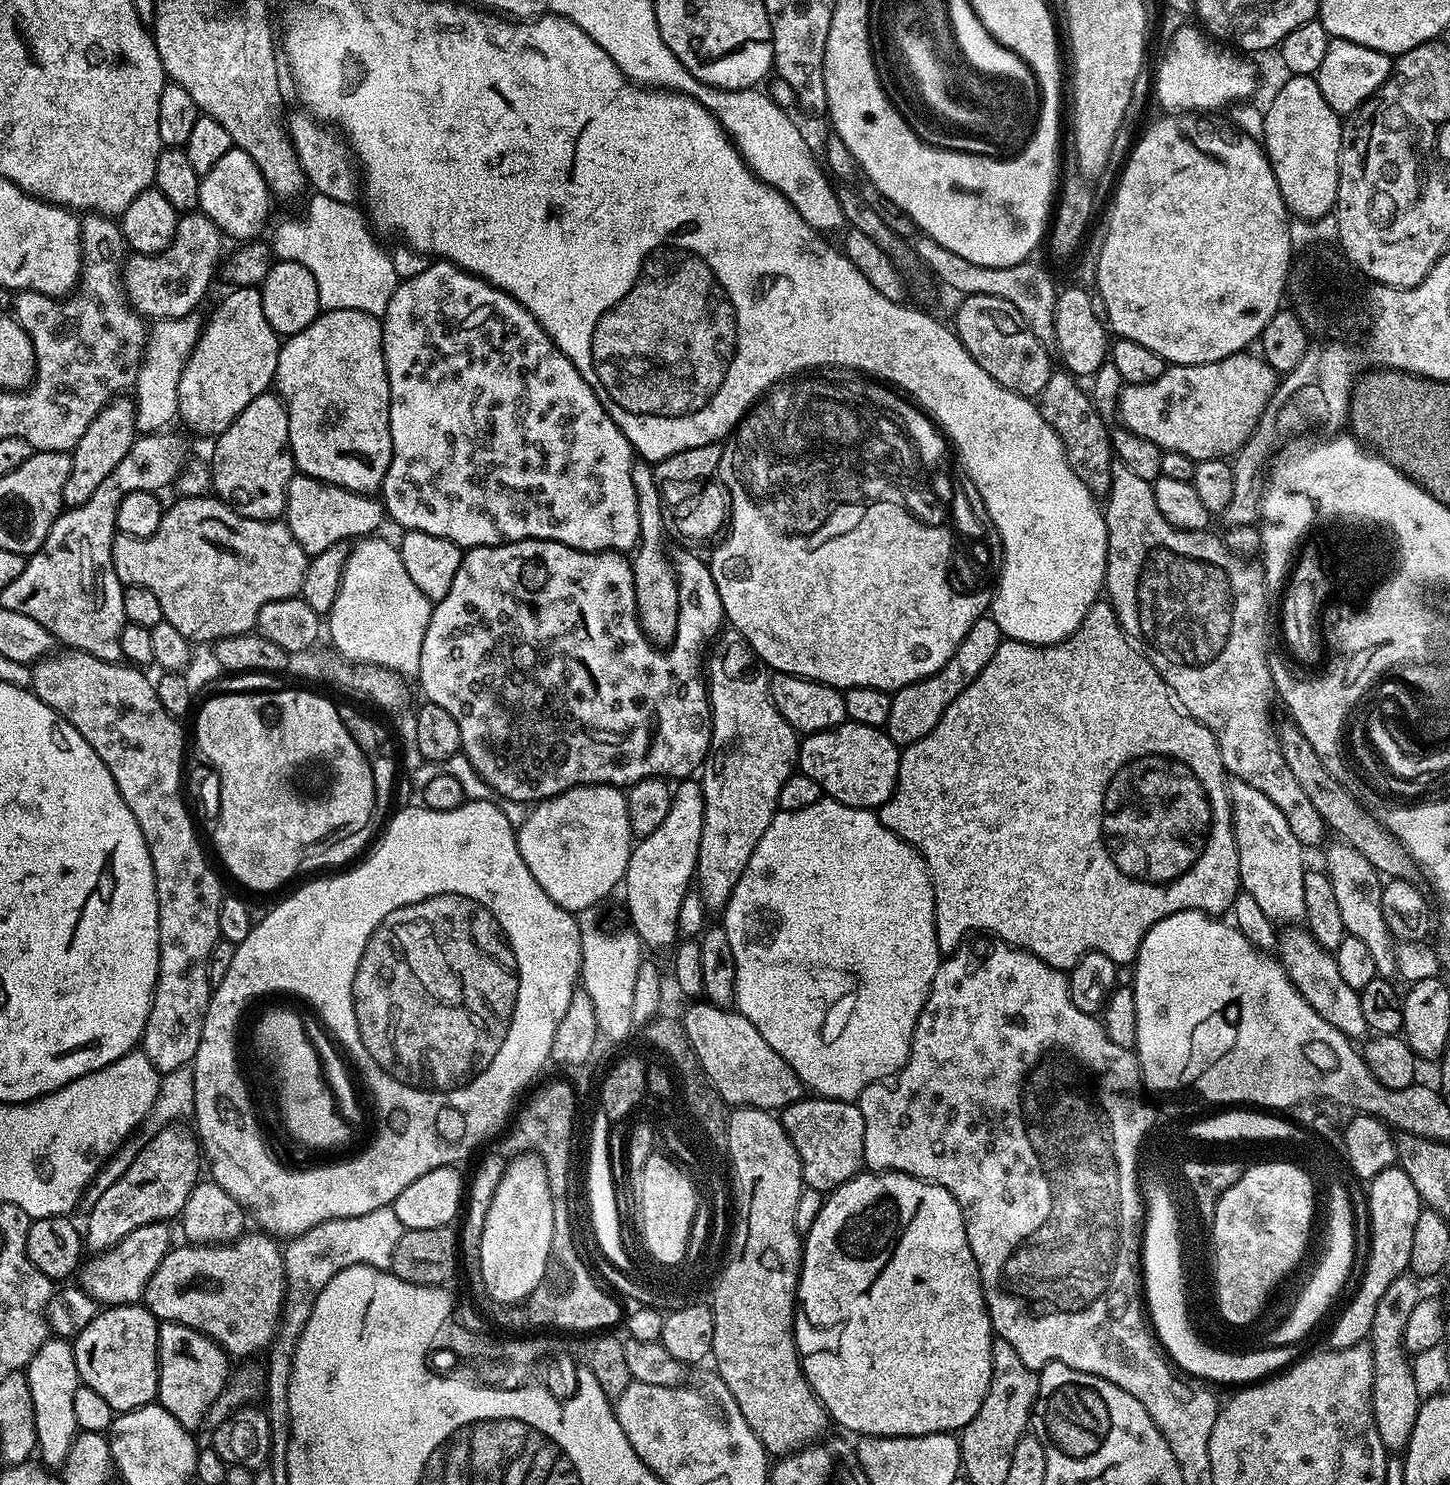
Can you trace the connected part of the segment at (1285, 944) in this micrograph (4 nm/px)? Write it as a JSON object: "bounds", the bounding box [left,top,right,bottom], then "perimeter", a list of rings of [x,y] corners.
{"bounds":[1274,926,1369,1038],"perimeter":[[[1300,926],[1281,927],[1274,949],[1288,981],[1296,987],[1298,994],[1302,994],[1302,998],[1306,998],[1310,1006],[1314,1006],[1316,1013],[1326,1018],[1326,1022],[1330,1022],[1330,1026],[1337,1028],[1343,1036],[1357,1038],[1363,1032],[1367,1033],[1369,1027],[1366,1018],[1362,1018],[1360,993],[1355,987],[1352,989],[1348,985],[1339,962],[1332,957],[1335,955],[1329,949],[1321,947],[1303,927],[1296,927]]]}

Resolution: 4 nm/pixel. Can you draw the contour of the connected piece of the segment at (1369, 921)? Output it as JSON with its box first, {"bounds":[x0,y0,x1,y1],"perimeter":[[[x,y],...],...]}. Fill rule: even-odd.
{"bounds":[1326,842,1397,978],"perimeter":[[[1343,842],[1329,843],[1328,848],[1328,865],[1326,871],[1330,882],[1334,886],[1334,899],[1338,901],[1338,910],[1342,914],[1342,922],[1344,923],[1345,933],[1349,937],[1352,936],[1368,951],[1368,956],[1372,959],[1372,964],[1376,967],[1375,975],[1380,978],[1392,978],[1397,975],[1396,971],[1396,952],[1394,949],[1394,937],[1389,932],[1386,922],[1382,918],[1382,877],[1374,866],[1370,866],[1370,862],[1366,862],[1366,858],[1362,858],[1362,854],[1358,854],[1358,850],[1354,850],[1349,844]]]}

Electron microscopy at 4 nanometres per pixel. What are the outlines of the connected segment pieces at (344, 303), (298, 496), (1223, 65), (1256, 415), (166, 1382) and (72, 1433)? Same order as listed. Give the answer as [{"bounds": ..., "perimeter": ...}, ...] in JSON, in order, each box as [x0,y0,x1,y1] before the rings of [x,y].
[{"bounds":[273,194,398,317],"perimeter":[[[319,194],[313,197],[304,220],[284,220],[273,230],[273,257],[298,262],[298,266],[306,266],[314,274],[321,309],[362,310],[383,317],[398,283],[395,262],[376,245],[373,231],[355,203],[338,202]]]},{"bounds":[283,474,386,558],"perimeter":[[[294,474],[288,483],[283,519],[298,546],[311,558],[322,554],[322,550],[330,550],[339,540],[351,541],[375,533],[375,528],[386,520],[386,513],[383,503],[371,495],[351,492],[313,476]]]},{"bounds":[1156,27,1256,110],"perimeter":[[[1199,27],[1180,28],[1172,36],[1172,45],[1156,72],[1156,96],[1164,110],[1180,110],[1176,108],[1220,108],[1231,102],[1244,102],[1256,88],[1256,68],[1247,55],[1217,42],[1211,35],[1205,34]]]},{"bounds":[1118,350,1278,462],"perimeter":[[[1248,350],[1236,352],[1218,362],[1205,364],[1173,364],[1165,367],[1162,378],[1154,378],[1154,382],[1125,384],[1120,392],[1118,409],[1123,427],[1154,442],[1165,452],[1186,454],[1197,462],[1235,456],[1237,450],[1252,437],[1278,383],[1278,373],[1259,355],[1251,356],[1250,353]]]},{"bounds":[156,1322,228,1430],"perimeter":[[[164,1322],[160,1324],[158,1334],[158,1358],[160,1369],[156,1395],[159,1404],[167,1412],[174,1414],[182,1427],[196,1430],[200,1423],[203,1425],[207,1421],[210,1406],[214,1406],[218,1394],[222,1394],[224,1387],[228,1385],[228,1353],[206,1334],[190,1326]]]},{"bounds":[26,1338,82,1466],"perimeter":[[[49,1338],[40,1347],[38,1354],[30,1358],[26,1375],[30,1386],[30,1398],[34,1402],[39,1459],[48,1466],[63,1465],[64,1458],[78,1432],[74,1418],[74,1390],[82,1386],[73,1345],[64,1338]]]}]

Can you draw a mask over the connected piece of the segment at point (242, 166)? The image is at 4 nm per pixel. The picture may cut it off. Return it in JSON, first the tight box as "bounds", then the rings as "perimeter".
{"bounds":[199,147,270,242],"perimeter":[[[232,147],[218,161],[214,170],[200,177],[199,211],[214,221],[225,237],[233,236],[236,242],[248,242],[264,228],[268,220],[268,200],[270,193],[262,178],[262,170],[254,166],[254,158],[241,148]]]}

